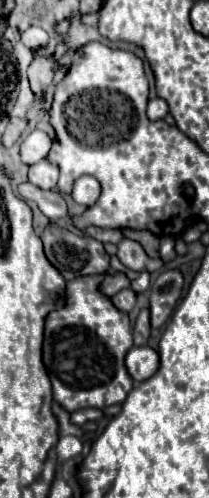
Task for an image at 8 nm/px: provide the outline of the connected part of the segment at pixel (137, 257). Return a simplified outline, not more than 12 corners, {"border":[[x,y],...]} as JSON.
{"border":[[124,238],[118,260],[134,272],[155,272],[161,258],[148,258],[142,246]]}

